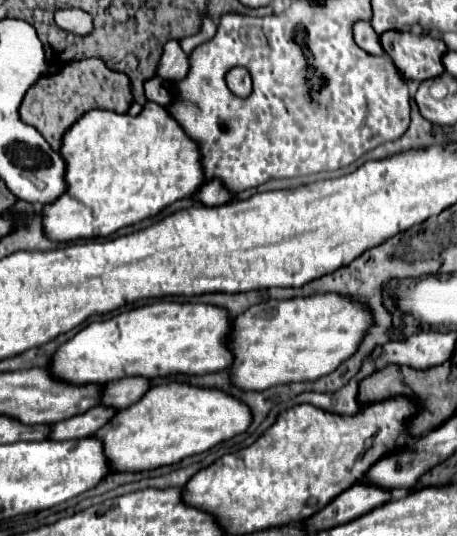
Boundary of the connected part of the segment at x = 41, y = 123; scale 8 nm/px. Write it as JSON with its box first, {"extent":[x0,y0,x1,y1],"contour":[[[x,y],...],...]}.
{"extent":[21,59,133,149],"contour":[[[87,59],[87,61],[69,61],[61,65],[55,75],[41,77],[23,97],[21,101],[21,117],[27,125],[35,127],[53,149],[61,147],[61,139],[65,131],[87,111],[91,109],[109,109],[115,113],[127,113],[133,103],[131,81],[127,75],[107,69],[103,61]]]}

